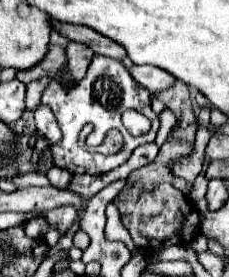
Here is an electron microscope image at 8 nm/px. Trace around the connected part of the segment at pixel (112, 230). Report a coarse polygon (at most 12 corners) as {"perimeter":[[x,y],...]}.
{"perimeter":[[107,205],[105,237],[123,241],[135,255],[139,249],[131,241],[129,231],[121,225],[119,211]]}

